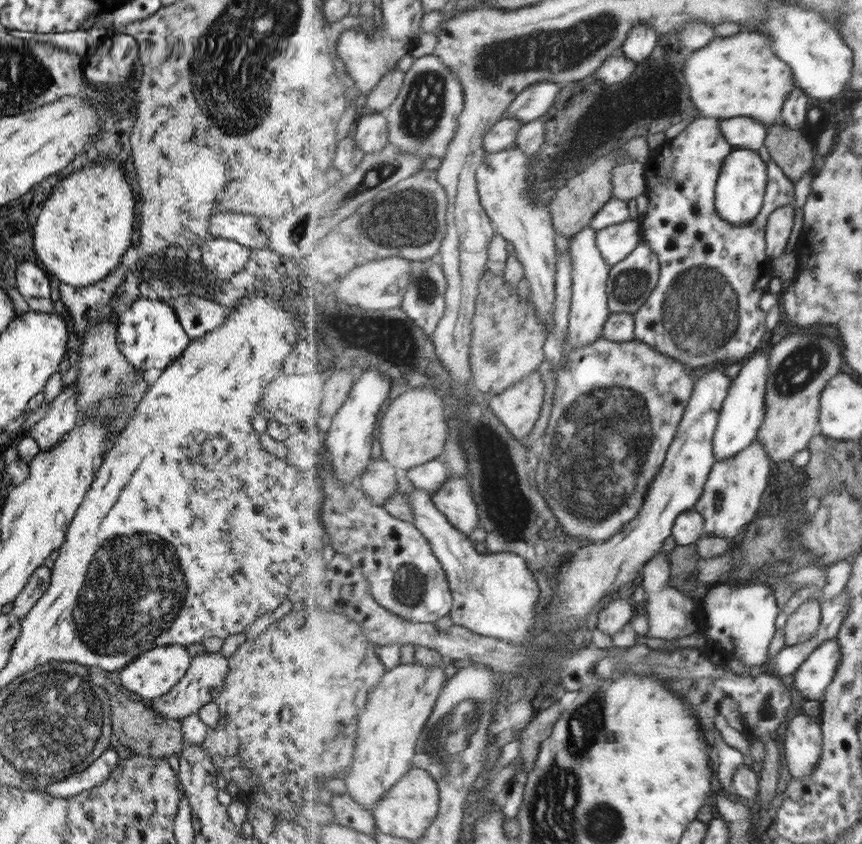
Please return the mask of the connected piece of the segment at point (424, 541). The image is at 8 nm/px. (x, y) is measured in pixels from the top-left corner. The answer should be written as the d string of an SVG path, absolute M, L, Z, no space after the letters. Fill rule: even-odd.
M317 460L315 467L318 477L323 482L325 502L322 521L328 532L329 553L343 553L366 576L370 591L381 606L403 618L416 623L434 623L450 616L454 608L454 594L450 587L447 571L435 556L429 539L422 534L413 521L393 516L385 506L375 504L374 500L363 490L361 485L342 485L335 476L329 460Z

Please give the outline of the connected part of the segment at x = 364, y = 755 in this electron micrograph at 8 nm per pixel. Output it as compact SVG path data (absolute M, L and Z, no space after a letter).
M401 664L388 669L379 683L379 689L371 693L365 708L365 720L359 718L359 744L351 774L338 785L373 812L378 800L402 779L413 766L417 740L433 712L435 700L445 687L447 674L433 664Z

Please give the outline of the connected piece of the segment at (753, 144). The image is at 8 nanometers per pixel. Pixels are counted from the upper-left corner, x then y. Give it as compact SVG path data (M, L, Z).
M743 116L720 120L721 132L735 148L758 151L766 144L771 126L755 118Z

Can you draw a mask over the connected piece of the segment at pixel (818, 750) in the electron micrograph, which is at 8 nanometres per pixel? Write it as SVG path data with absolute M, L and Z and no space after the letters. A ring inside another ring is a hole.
M802 712L782 731L782 738L784 758L792 776L803 780L814 773L824 749L822 719Z

